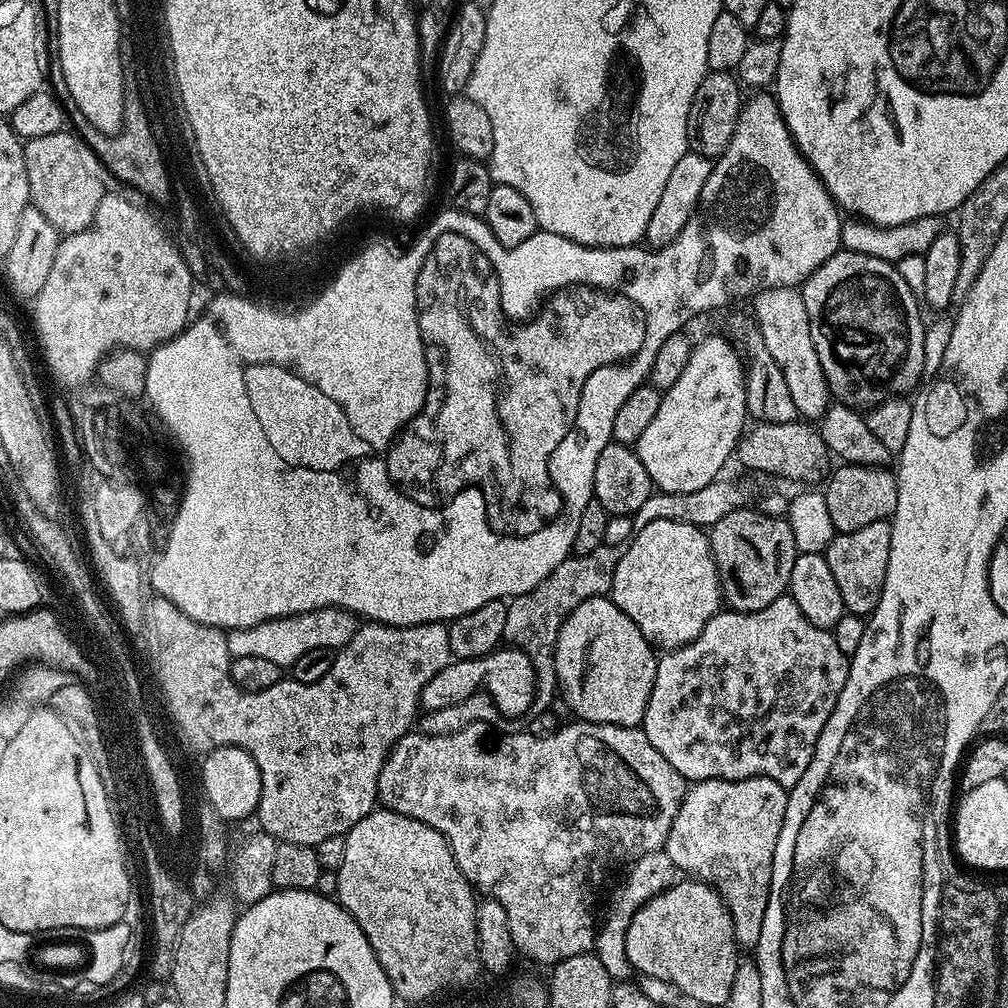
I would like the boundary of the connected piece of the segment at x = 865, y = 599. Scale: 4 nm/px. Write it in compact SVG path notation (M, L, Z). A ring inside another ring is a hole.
M879 520L870 522L870 526L862 526L862 530L833 535L823 555L826 562L830 562L834 583L842 593L845 613L867 618L878 606L882 598L882 586L886 582L886 566L890 562L891 533L891 523Z

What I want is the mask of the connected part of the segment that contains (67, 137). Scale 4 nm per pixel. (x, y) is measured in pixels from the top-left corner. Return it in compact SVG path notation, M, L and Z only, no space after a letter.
M65 130L58 134L48 134L46 138L34 138L24 144L24 161L28 171L28 185L30 186L31 203L53 226L62 234L81 232L92 226L94 214L106 195L104 176L106 168L99 157L92 152L89 145L76 134Z

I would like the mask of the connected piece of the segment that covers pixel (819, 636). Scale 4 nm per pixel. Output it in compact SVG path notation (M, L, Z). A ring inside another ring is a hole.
M780 596L770 606L766 606L757 612L733 612L721 610L717 612L710 622L689 644L680 648L665 651L656 661L656 677L654 678L654 690L650 690L650 702L646 706L646 714L642 731L646 738L650 738L650 746L678 770L678 774L684 776L685 781L697 780L745 780L755 776L765 776L774 782L778 782L786 790L790 790L806 774L806 766L810 766L810 758L816 752L816 743L838 702L838 694L846 686L848 677L849 657L838 650L838 642L834 642L831 631L827 628L819 628L810 623L798 610L798 602L794 602L791 596Z

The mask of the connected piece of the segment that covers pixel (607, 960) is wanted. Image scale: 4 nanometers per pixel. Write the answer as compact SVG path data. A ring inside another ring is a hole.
M651 852L645 856L639 856L636 860L631 861L632 869L628 872L628 877L617 886L612 892L612 901L608 904L608 917L603 917L596 933L596 943L594 945L594 954L606 966L606 970L612 975L613 981L620 982L625 979L624 976L630 972L630 965L626 958L626 930L632 921L632 915L636 909L643 906L644 901L663 892L665 888L677 879L678 869L674 862L665 852Z

